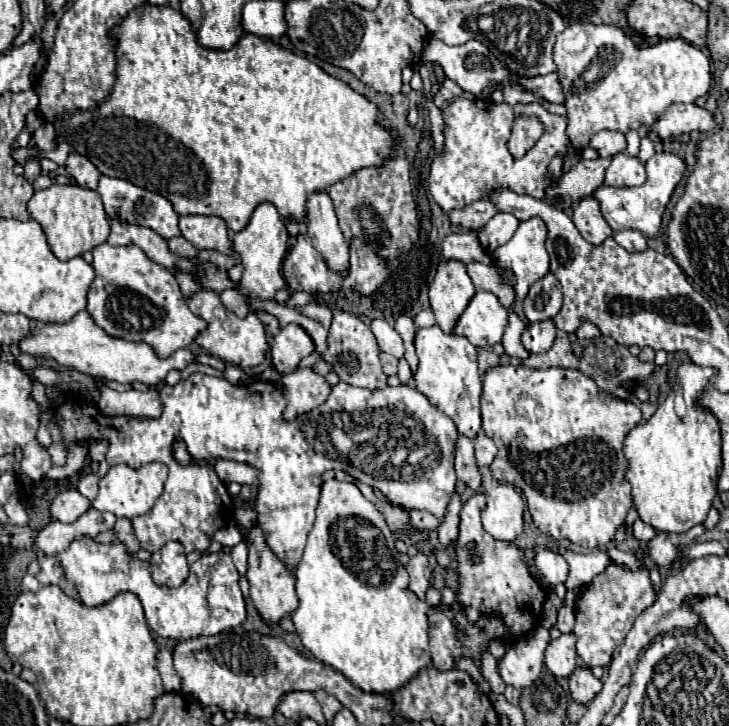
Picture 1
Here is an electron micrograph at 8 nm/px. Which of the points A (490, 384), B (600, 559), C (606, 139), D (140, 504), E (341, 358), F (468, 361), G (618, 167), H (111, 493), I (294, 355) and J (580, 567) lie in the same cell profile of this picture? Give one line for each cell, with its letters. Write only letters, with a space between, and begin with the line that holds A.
A
B J
C
D H
E
F
G
I

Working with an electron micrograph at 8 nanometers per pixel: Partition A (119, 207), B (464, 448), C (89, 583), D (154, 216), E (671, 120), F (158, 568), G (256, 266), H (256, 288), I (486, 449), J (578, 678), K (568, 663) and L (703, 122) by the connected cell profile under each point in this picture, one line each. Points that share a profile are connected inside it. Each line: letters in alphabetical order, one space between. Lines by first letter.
A D
B
C
E L
F
G H
I
J
K

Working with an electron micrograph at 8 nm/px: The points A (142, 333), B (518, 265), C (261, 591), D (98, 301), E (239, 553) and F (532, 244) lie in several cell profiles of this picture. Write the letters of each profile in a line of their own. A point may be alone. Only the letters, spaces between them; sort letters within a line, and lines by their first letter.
A D
B F
C
E

